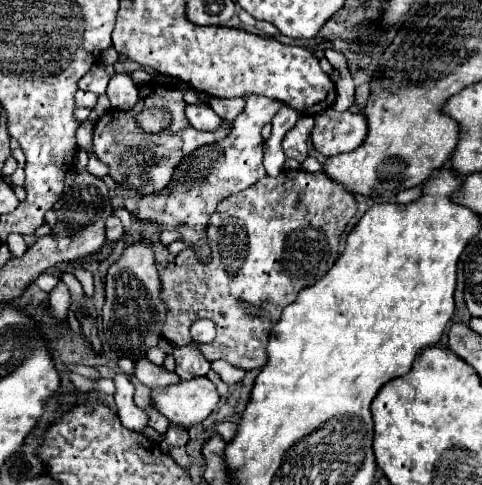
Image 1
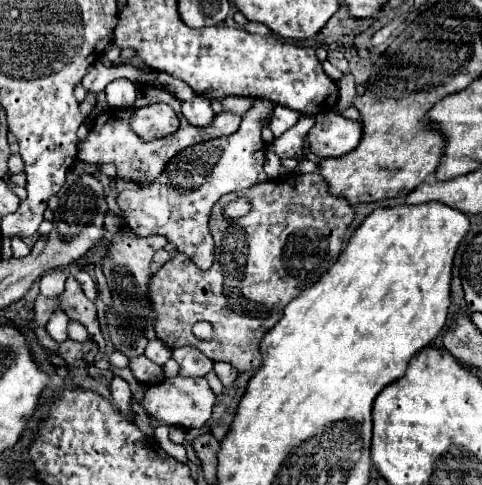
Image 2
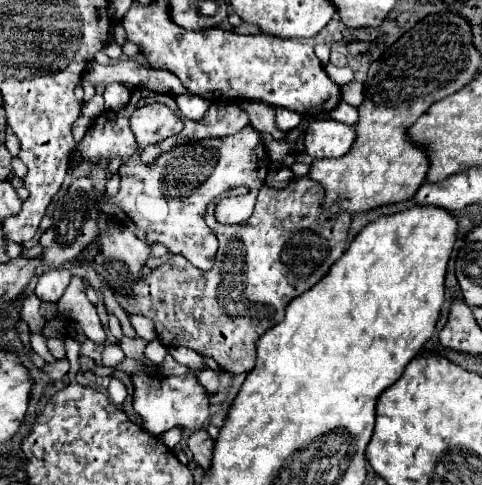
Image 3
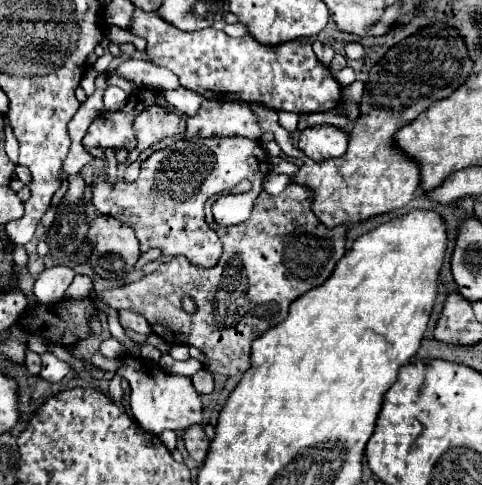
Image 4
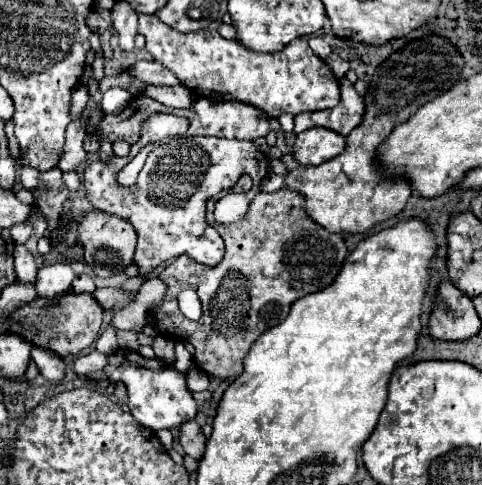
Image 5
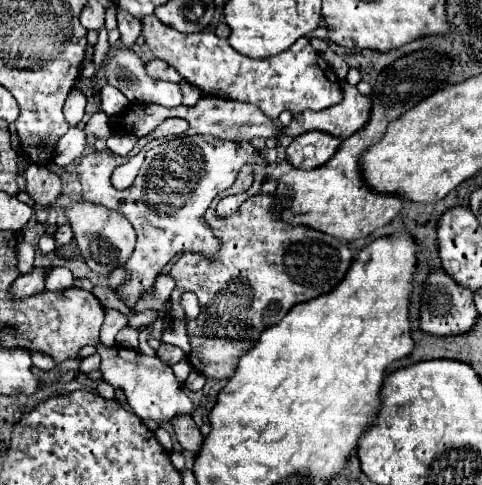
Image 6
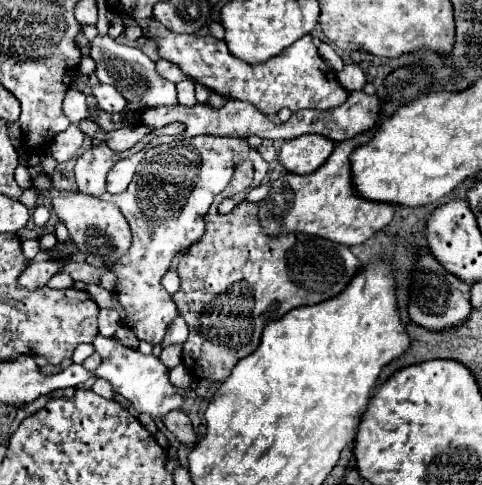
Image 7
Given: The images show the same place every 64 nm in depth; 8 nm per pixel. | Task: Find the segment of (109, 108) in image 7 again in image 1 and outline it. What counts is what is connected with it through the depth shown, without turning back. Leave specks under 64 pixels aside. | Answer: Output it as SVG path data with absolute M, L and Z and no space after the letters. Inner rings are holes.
M114 74L108 82L106 96L112 102L112 108L118 110L132 110L138 102L138 88L128 74Z

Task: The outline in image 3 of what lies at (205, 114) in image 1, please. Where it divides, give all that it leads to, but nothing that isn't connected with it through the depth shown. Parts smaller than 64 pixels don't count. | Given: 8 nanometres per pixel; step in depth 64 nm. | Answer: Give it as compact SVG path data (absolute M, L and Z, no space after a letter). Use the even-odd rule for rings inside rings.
M190 92L176 94L174 100L176 100L178 110L180 110L186 118L190 118L190 120L200 120L200 118L204 116L204 112L208 110L208 106L210 106L208 100L200 98L200 96L194 96L194 94L190 94Z

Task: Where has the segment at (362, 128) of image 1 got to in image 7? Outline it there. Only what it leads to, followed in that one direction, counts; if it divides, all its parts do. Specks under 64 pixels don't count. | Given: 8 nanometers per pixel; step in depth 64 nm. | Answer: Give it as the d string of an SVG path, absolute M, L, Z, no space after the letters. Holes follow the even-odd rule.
M308 134L284 142L278 152L278 160L290 174L312 174L312 170L318 170L328 160L332 150L334 150L332 140Z

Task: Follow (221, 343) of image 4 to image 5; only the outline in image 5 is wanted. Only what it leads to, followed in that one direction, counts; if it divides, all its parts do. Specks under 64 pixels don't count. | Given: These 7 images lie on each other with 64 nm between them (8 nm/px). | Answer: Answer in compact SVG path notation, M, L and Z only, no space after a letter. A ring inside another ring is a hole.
M286 188L272 192L272 194L266 194L266 192L256 194L248 206L246 216L238 222L226 224L224 228L220 228L220 224L212 216L212 212L214 212L214 198L208 200L206 220L210 226L216 228L216 232L222 236L222 240L226 244L224 258L216 266L196 264L186 254L176 258L160 274L160 278L168 284L168 296L164 296L164 304L160 308L154 308L152 314L154 314L154 326L160 330L160 334L164 334L170 340L184 338L194 346L196 368L200 368L202 372L216 376L216 378L236 378L242 372L242 360L248 354L250 346L258 340L258 336L262 332L280 324L288 316L292 302L296 302L308 294L320 292L336 280L336 276L342 270L344 258L348 256L348 248L346 248L342 236L332 234L332 232L320 228L316 222L312 222L304 214L304 198L300 194L294 194L292 190L286 190ZM100 288L94 292L94 298L98 300L98 304L104 308L104 310L114 310L114 308L120 308L124 302L130 302L134 300L134 292L126 292L126 290L120 290L120 288ZM186 288L194 288L202 302L202 316L196 322L188 320L178 308L176 296L178 296L178 292L182 292Z

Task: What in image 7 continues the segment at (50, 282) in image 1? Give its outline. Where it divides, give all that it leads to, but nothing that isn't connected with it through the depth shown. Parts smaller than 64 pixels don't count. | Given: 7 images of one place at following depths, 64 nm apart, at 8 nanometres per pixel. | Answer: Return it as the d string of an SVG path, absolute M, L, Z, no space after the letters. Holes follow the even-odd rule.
M58 272L56 276L52 276L50 280L48 280L48 286L50 288L72 288L74 286L74 280L66 274L66 272Z

